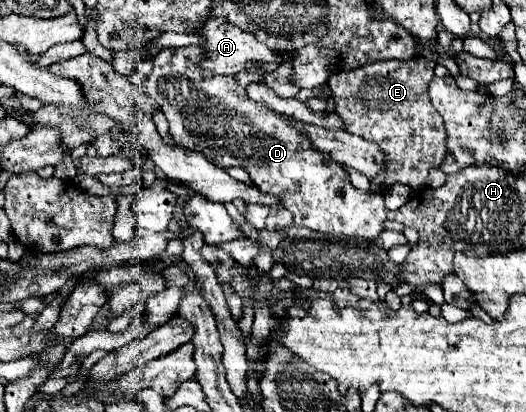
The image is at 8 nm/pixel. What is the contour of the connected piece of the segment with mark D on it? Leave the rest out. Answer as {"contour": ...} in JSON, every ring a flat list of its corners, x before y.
{"contour":[[198,46,166,48,166,50,162,50,162,52,154,58,154,68,152,68,152,74,150,74,148,78,144,78,144,90,146,90,146,94,150,94,150,96,158,102,158,106,160,106,160,108,162,108,162,112,166,114,166,118,168,118,168,122,170,122,170,134,172,134,172,138,174,138,176,142,182,142,188,150,198,150,198,152,202,152,202,154,204,154,206,158,210,158,212,162,216,160,216,162,218,162,218,166,222,166,222,168,228,168,228,166,242,166,244,170,248,170,248,174,250,174,252,182,254,182,260,190,264,190,264,192,270,192,270,194,278,196,278,198,282,200,282,206,284,206,284,208,288,208,288,210,294,214,294,222,300,226,305,226,316,232,324,234,336,234,336,236,356,236,356,238,362,238,362,240,374,240,374,238,376,238,376,236,384,230,386,210,384,210,384,198,382,198,382,194,372,194,372,192,360,192,360,190,356,190,356,188,350,184,350,178,346,176,344,168,342,168,342,166,338,166,334,160,330,160,330,156,328,156,328,154,322,154,322,152,314,150,314,148,312,148,312,144,308,142,308,138,306,138,302,132,298,132,298,130,290,128,290,126,288,126,288,122,282,118,282,114,276,114,276,112,272,112,270,108,266,108,264,104,258,104,258,102,250,100,250,98,246,96,246,92,244,92,242,88,238,88,238,84,234,82,234,78,232,78,232,76,218,76,218,74,212,74,210,70,198,68,200,58,202,58,202,50,200,50]]}

